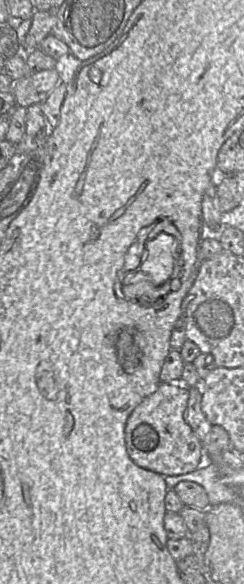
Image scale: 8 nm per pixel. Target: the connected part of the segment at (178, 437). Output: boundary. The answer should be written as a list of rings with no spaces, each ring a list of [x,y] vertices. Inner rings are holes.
[[[160,383],[158,389],[132,411],[125,427],[125,441],[129,457],[139,467],[162,476],[176,476],[191,473],[204,463],[203,443],[185,420],[189,388],[183,383]]]

